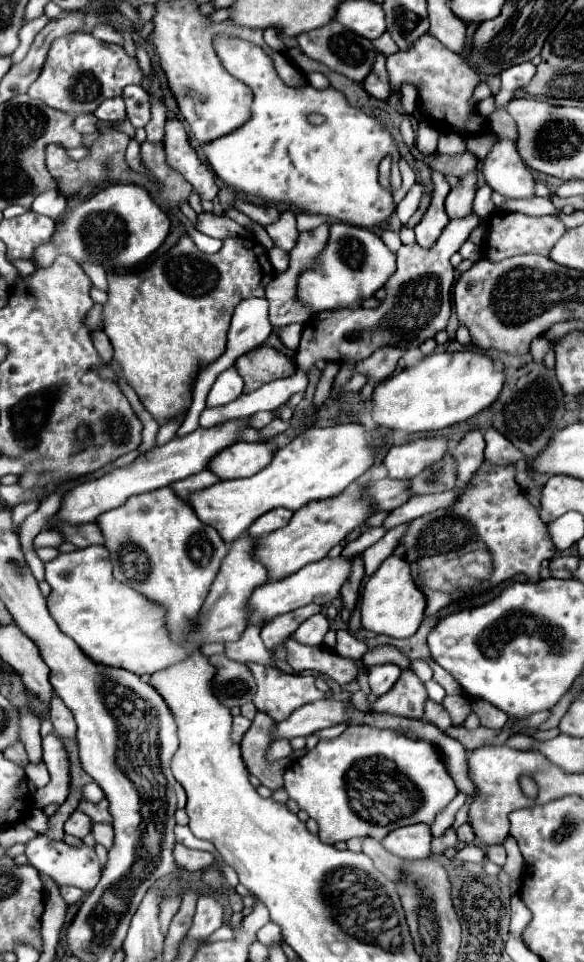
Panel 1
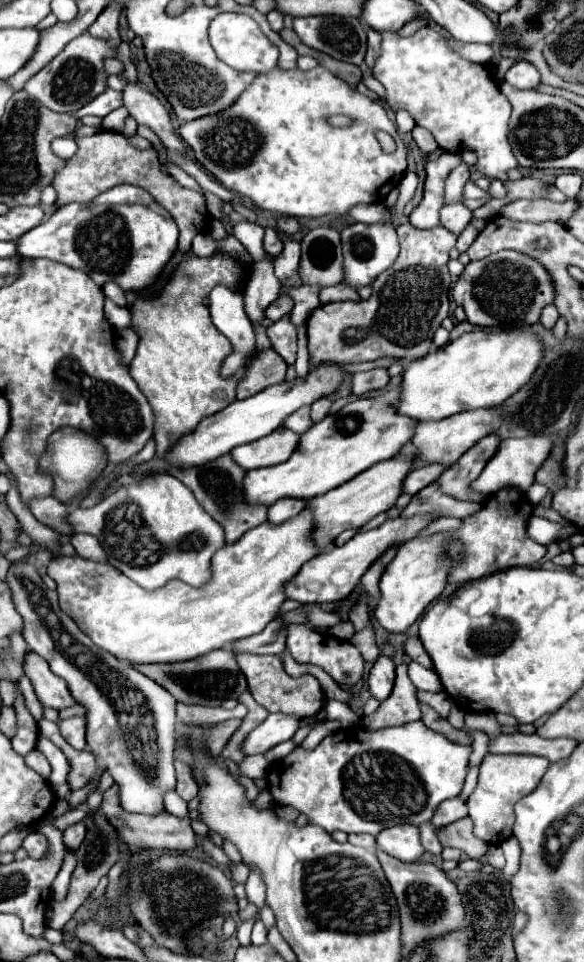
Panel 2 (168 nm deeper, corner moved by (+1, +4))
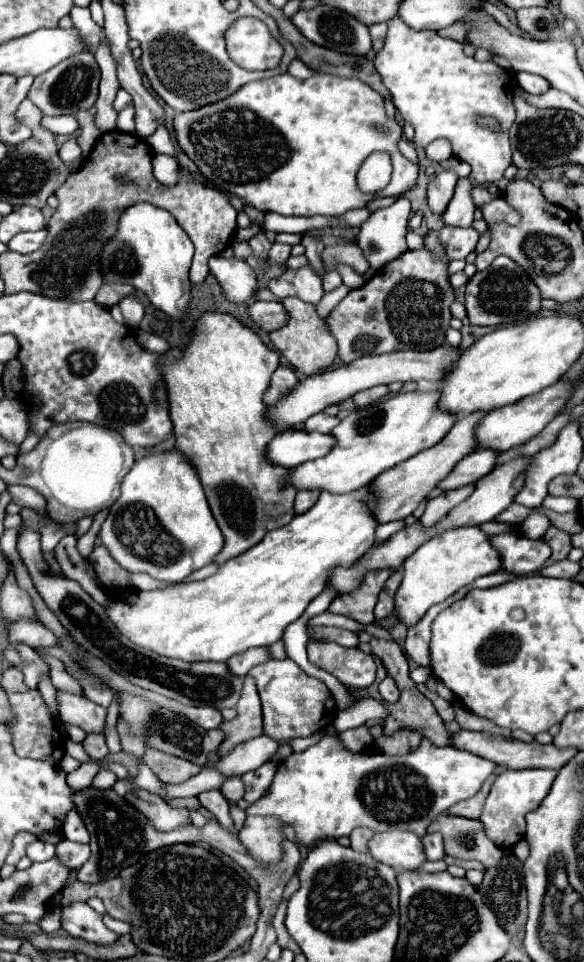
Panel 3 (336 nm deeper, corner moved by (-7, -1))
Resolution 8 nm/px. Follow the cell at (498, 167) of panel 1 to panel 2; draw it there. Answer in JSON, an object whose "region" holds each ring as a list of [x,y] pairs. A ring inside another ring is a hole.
{"region":[[[422,27],[410,37],[398,37],[396,33],[382,33],[382,53],[372,73],[386,87],[388,107],[392,111],[398,109],[410,111],[416,125],[428,127],[428,131],[434,135],[436,143],[444,151],[474,151],[478,155],[476,167],[484,177],[498,179],[502,183],[508,181],[508,169],[518,167],[518,161],[514,159],[514,153],[508,143],[510,103],[498,91],[496,81],[490,77],[484,65],[470,63],[454,55],[454,51],[450,51],[450,47],[446,45],[444,37],[438,31],[434,31],[432,27]]]}

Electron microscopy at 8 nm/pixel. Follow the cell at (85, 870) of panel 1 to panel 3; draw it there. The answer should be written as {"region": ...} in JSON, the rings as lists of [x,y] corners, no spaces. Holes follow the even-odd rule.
{"region":[[[34,840],[28,846],[28,858],[32,862],[46,862],[46,860],[54,858],[54,844],[44,842],[44,840]]]}

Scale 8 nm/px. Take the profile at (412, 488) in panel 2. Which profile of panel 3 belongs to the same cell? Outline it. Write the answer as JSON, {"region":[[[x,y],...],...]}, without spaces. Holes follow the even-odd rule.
{"region":[[[490,448],[472,452],[462,462],[458,462],[458,466],[454,468],[454,472],[450,472],[450,476],[446,476],[440,490],[454,490],[478,482],[480,478],[484,478],[494,470],[498,454],[500,454],[498,450],[490,450]]]}

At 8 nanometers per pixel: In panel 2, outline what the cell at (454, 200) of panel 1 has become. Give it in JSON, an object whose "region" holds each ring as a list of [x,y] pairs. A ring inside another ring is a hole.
{"region":[[[456,201],[456,203],[448,203],[442,207],[440,211],[440,219],[442,219],[442,225],[454,233],[460,233],[472,219],[472,211],[462,203],[462,201]]]}

